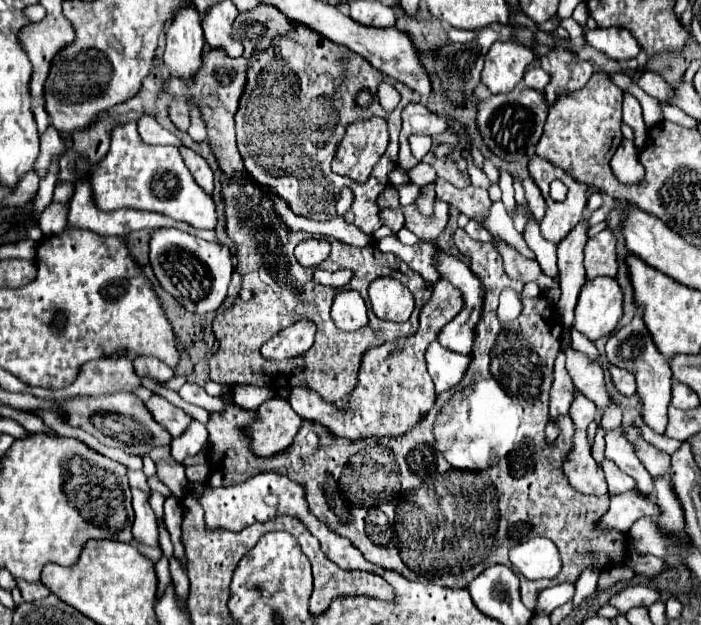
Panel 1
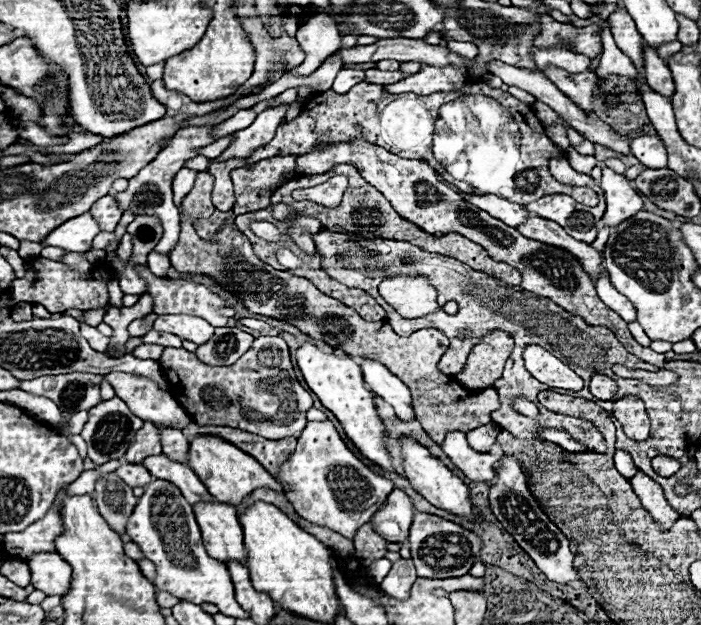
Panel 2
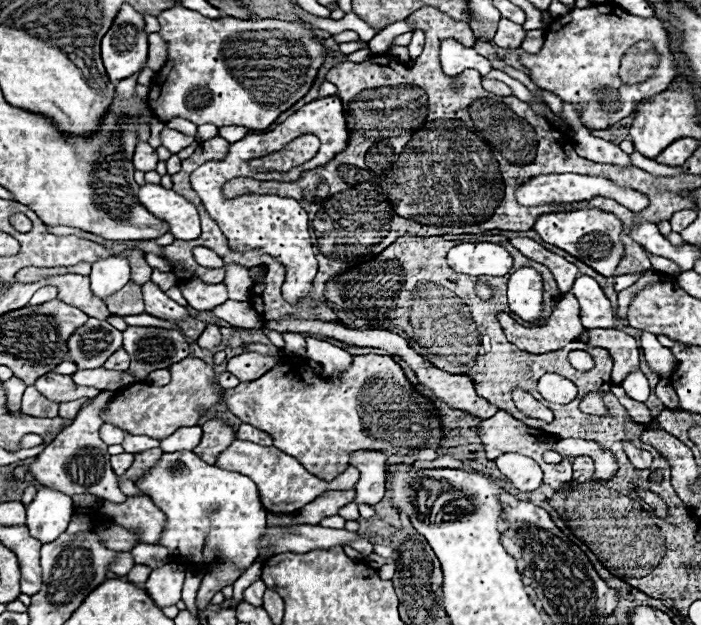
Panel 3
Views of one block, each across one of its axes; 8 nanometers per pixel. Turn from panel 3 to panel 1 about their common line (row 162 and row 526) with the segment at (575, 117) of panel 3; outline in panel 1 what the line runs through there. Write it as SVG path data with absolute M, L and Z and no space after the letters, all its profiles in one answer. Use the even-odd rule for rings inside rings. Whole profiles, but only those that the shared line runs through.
M628 490L622 494L614 494L610 498L610 508L602 516L602 528L614 528L620 532L628 532L630 526L642 516L658 518L662 512L658 510L654 498L642 498L638 490Z

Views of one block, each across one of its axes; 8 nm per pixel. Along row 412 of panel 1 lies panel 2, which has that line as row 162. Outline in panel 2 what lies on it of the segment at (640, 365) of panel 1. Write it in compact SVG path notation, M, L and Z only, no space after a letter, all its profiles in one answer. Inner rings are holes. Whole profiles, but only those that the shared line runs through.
M638 136L634 140L630 140L630 148L632 154L646 166L652 170L658 168L666 168L666 148L664 142L658 136Z

